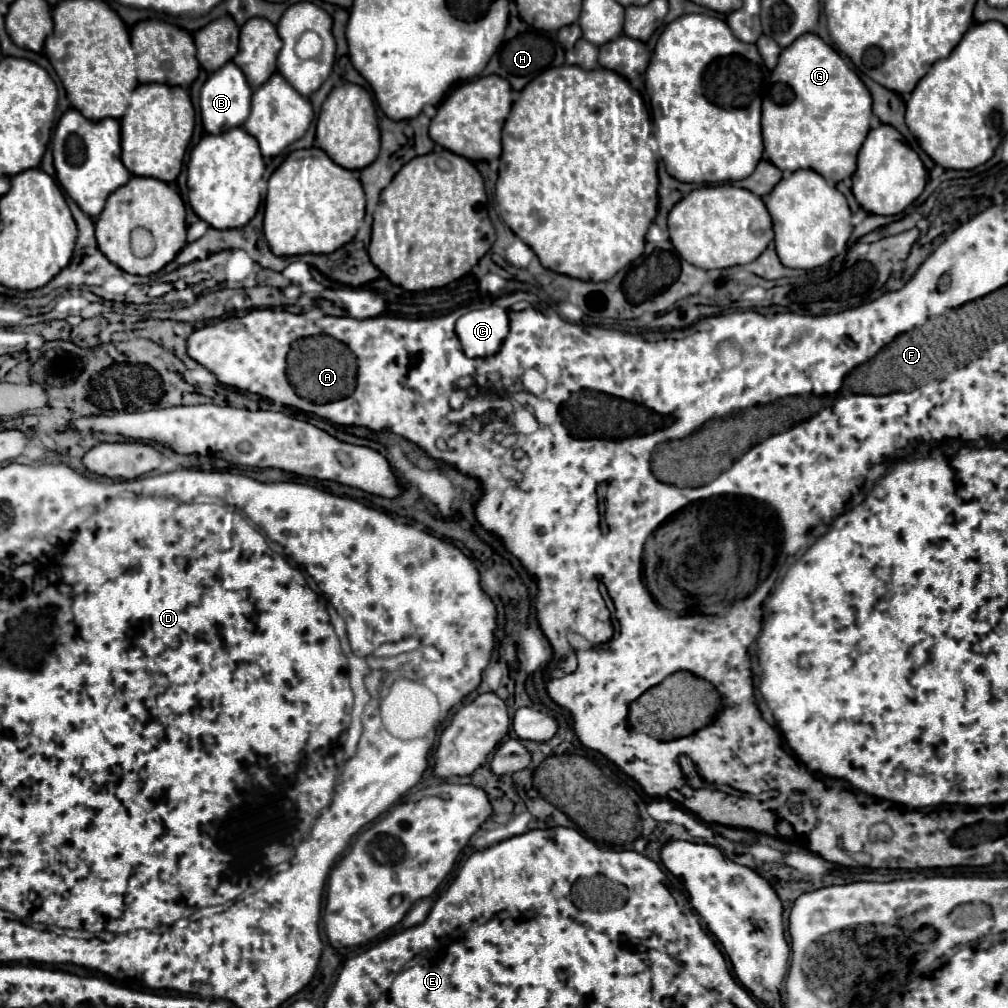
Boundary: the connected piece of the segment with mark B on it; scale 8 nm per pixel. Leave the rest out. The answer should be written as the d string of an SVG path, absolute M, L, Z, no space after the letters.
M235 63L223 65L219 71L211 73L201 89L201 119L207 133L223 133L227 129L233 129L235 125L243 125L247 119L249 107L251 107L251 87L247 85L247 79L243 77L243 71Z

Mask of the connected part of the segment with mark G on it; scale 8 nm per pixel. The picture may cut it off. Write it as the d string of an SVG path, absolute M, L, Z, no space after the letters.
M805 33L781 51L779 63L771 73L771 93L762 102L761 130L765 159L781 171L813 169L831 183L839 183L853 175L857 153L869 133L872 118L872 98L853 69L841 59L841 55L829 47L819 35Z

